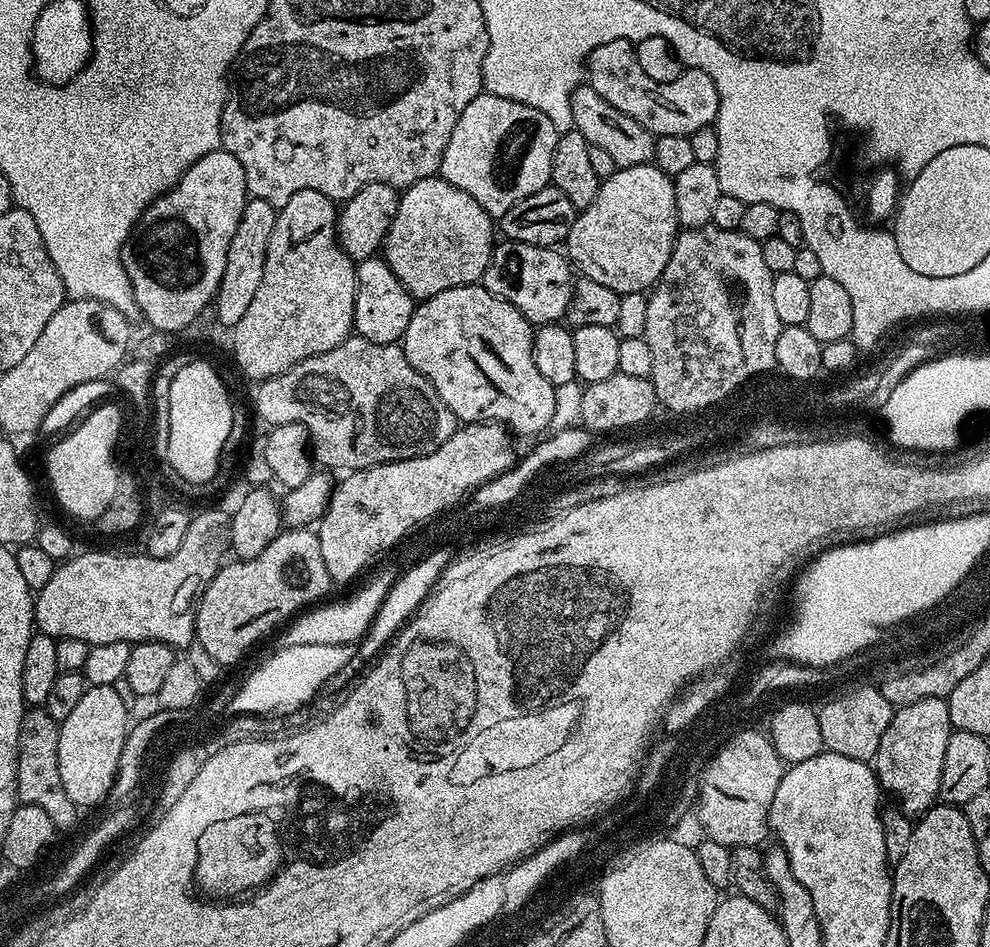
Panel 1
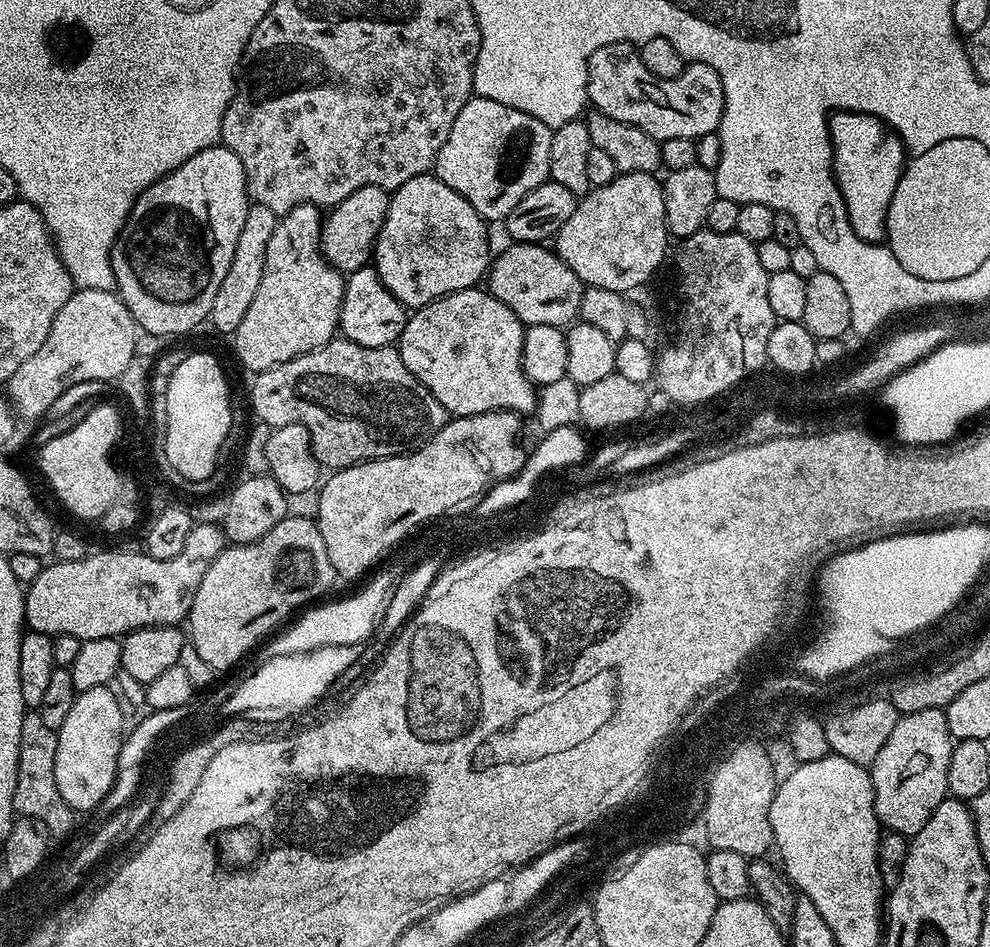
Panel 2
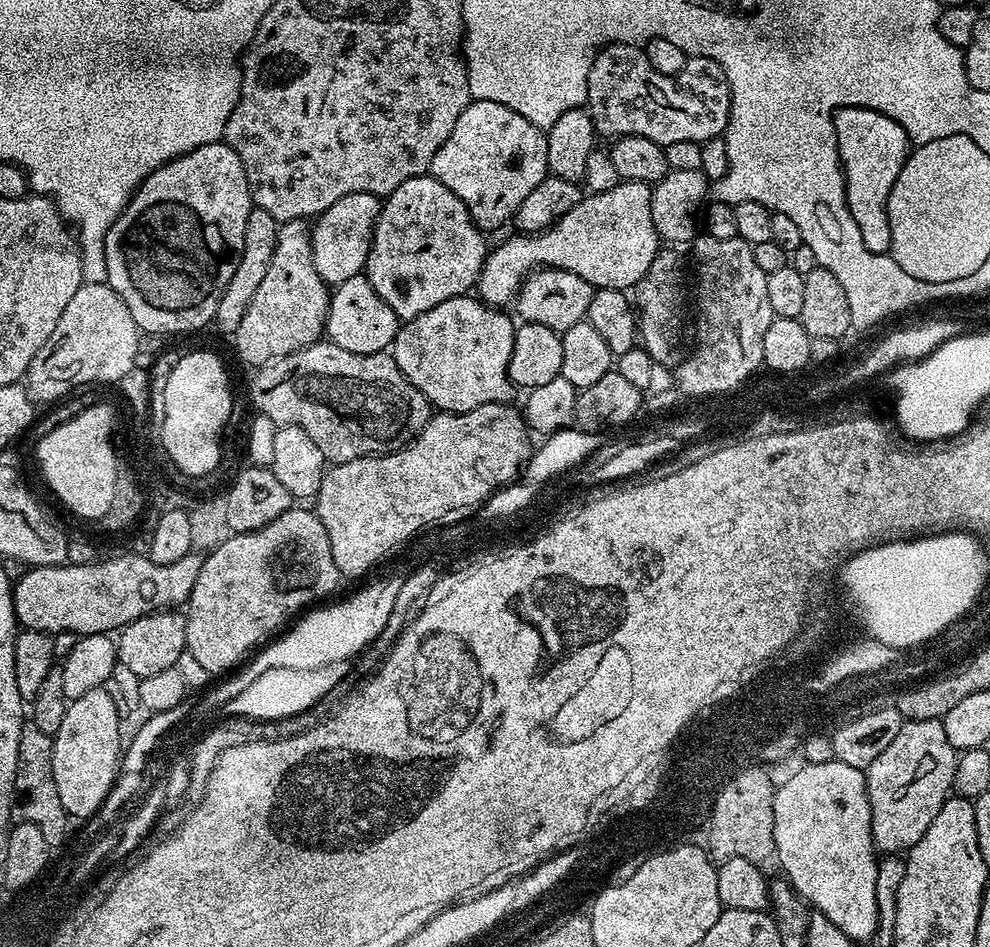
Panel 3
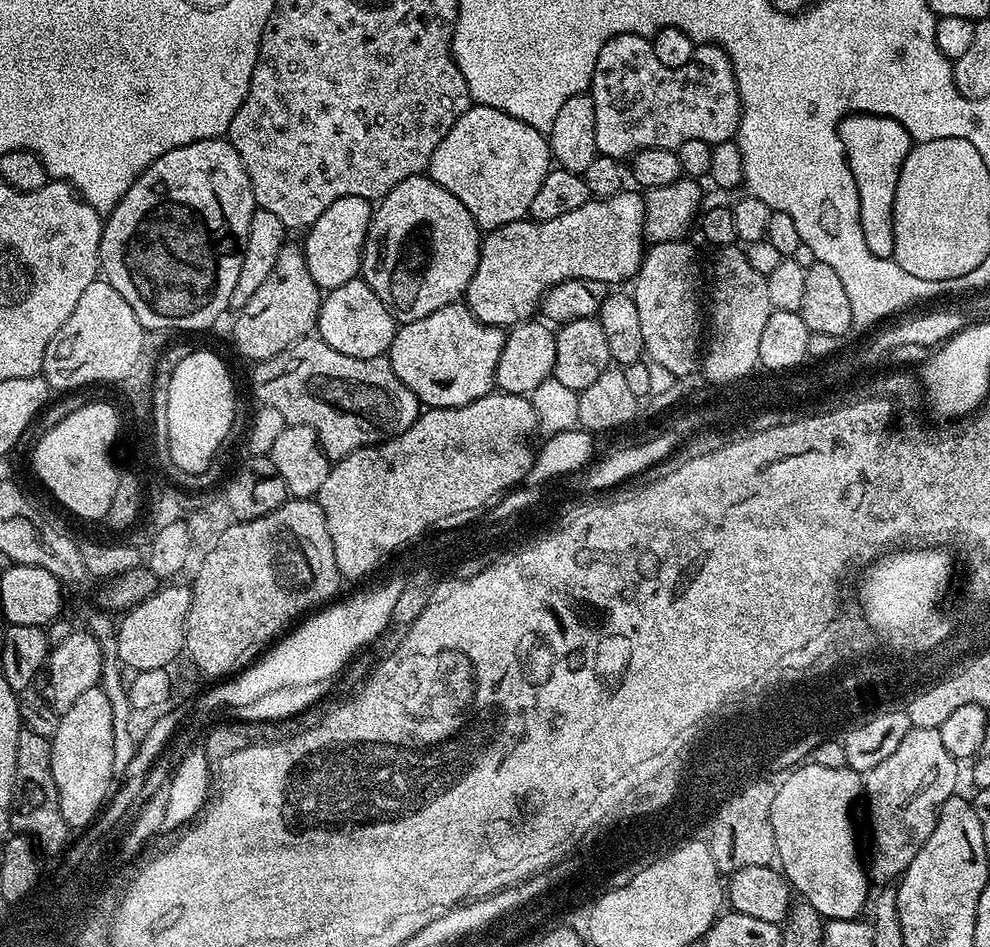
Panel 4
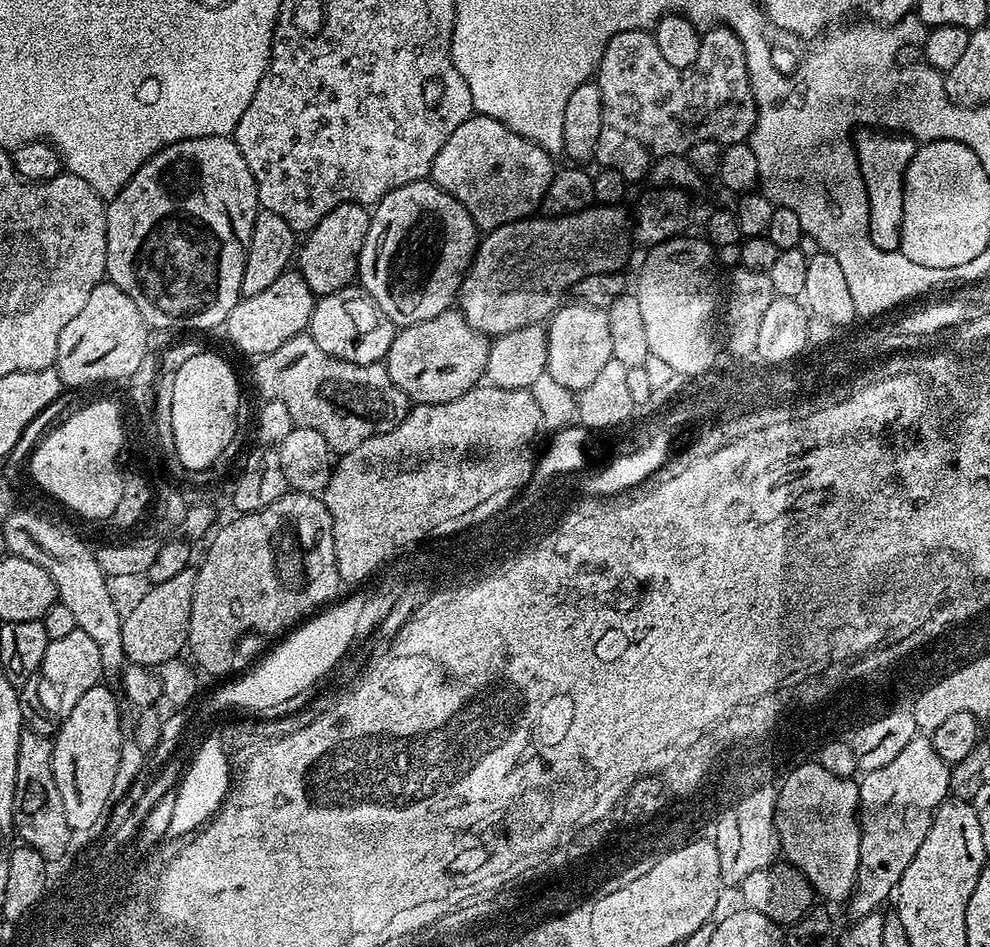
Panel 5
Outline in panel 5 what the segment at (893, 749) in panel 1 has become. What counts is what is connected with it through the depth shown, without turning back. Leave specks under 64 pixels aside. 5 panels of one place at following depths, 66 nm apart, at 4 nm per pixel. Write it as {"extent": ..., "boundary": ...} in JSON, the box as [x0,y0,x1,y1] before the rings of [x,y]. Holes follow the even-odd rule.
{"extent":[846,734,953,918],"boundary":[[[918,734],[890,762],[878,770],[870,770],[859,777],[860,806],[860,865],[856,871],[856,886],[852,890],[846,909],[852,918],[863,918],[877,911],[879,904],[889,903],[900,885],[906,866],[918,854],[922,838],[930,830],[936,810],[949,799],[948,788],[953,787],[952,768],[934,750],[927,735]]]}

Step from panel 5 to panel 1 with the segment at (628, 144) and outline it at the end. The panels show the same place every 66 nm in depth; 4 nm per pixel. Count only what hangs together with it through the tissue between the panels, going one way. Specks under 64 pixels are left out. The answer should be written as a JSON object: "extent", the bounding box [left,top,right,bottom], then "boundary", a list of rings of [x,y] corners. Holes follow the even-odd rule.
{"extent":[586,41,720,137],"boundary":[[[633,41],[602,42],[600,48],[596,48],[588,55],[586,80],[594,90],[598,90],[598,94],[602,94],[602,98],[606,98],[606,102],[610,102],[610,106],[634,118],[634,122],[638,122],[655,137],[693,136],[698,130],[715,125],[720,99],[718,88],[714,86],[714,78],[710,78],[710,74],[706,74],[700,68],[685,68],[682,74],[678,74],[678,78],[674,78],[674,82],[654,82],[654,78],[647,76],[642,66],[638,66],[636,45]]]}

